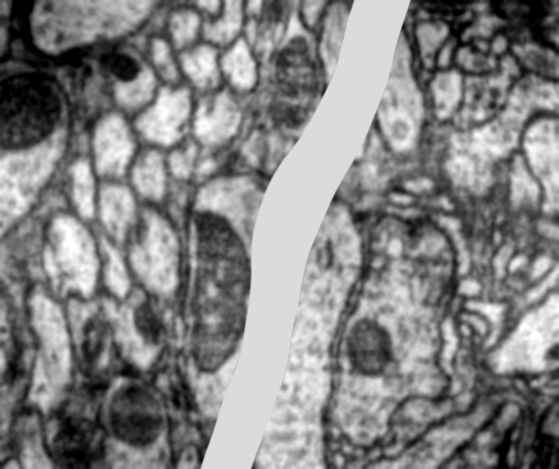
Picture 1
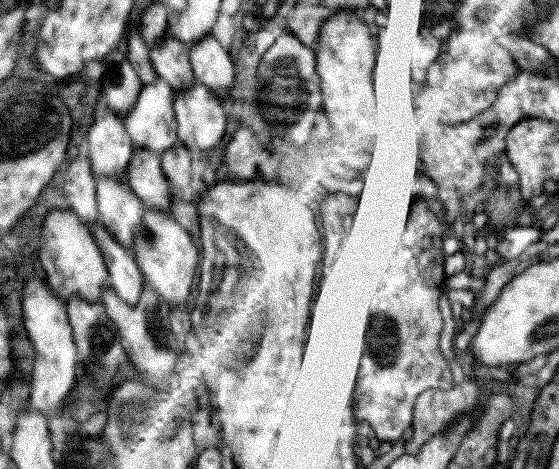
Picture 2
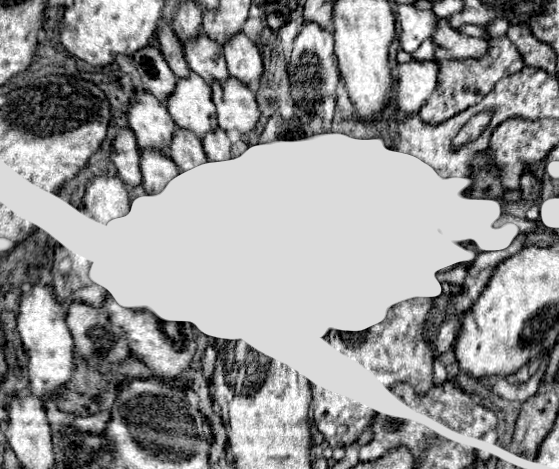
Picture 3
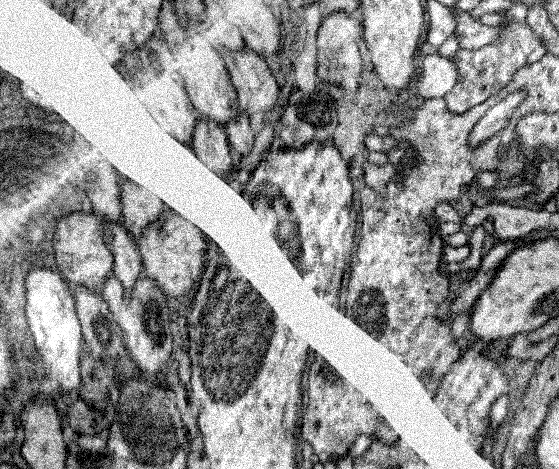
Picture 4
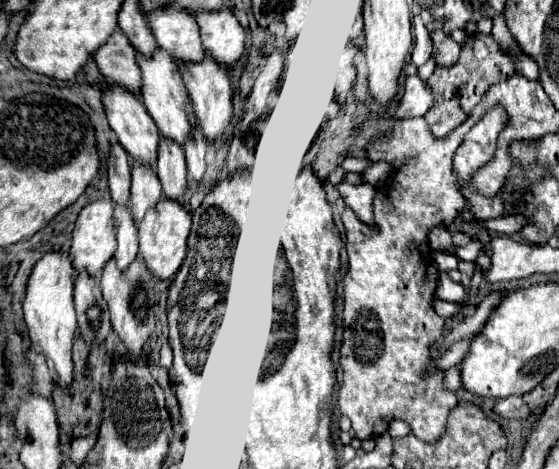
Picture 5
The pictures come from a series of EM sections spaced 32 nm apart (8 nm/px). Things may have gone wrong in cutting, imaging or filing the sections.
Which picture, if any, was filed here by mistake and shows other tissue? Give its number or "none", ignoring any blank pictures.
none

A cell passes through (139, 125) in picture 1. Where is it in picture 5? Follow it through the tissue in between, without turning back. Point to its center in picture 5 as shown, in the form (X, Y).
(171, 107)

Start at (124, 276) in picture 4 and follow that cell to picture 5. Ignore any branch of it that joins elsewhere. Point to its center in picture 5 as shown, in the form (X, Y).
(127, 250)

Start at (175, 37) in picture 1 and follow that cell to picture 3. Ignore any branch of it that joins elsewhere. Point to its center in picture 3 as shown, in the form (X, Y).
(189, 25)

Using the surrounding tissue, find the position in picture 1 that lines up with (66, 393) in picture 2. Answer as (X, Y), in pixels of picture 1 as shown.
(62, 383)

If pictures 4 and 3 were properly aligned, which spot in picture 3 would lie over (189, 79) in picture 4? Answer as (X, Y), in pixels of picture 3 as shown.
(172, 97)

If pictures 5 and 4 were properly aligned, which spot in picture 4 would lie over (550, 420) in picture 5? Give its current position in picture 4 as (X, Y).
(553, 363)

